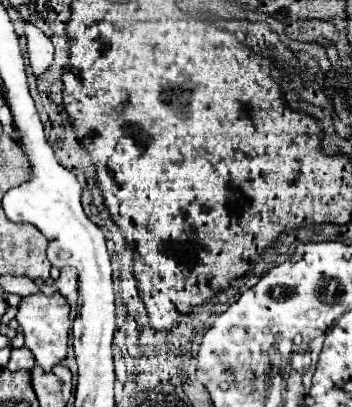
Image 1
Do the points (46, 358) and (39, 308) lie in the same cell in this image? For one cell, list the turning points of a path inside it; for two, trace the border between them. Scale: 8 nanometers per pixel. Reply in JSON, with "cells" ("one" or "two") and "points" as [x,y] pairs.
{"cells":"one","points":[[43,333]]}

